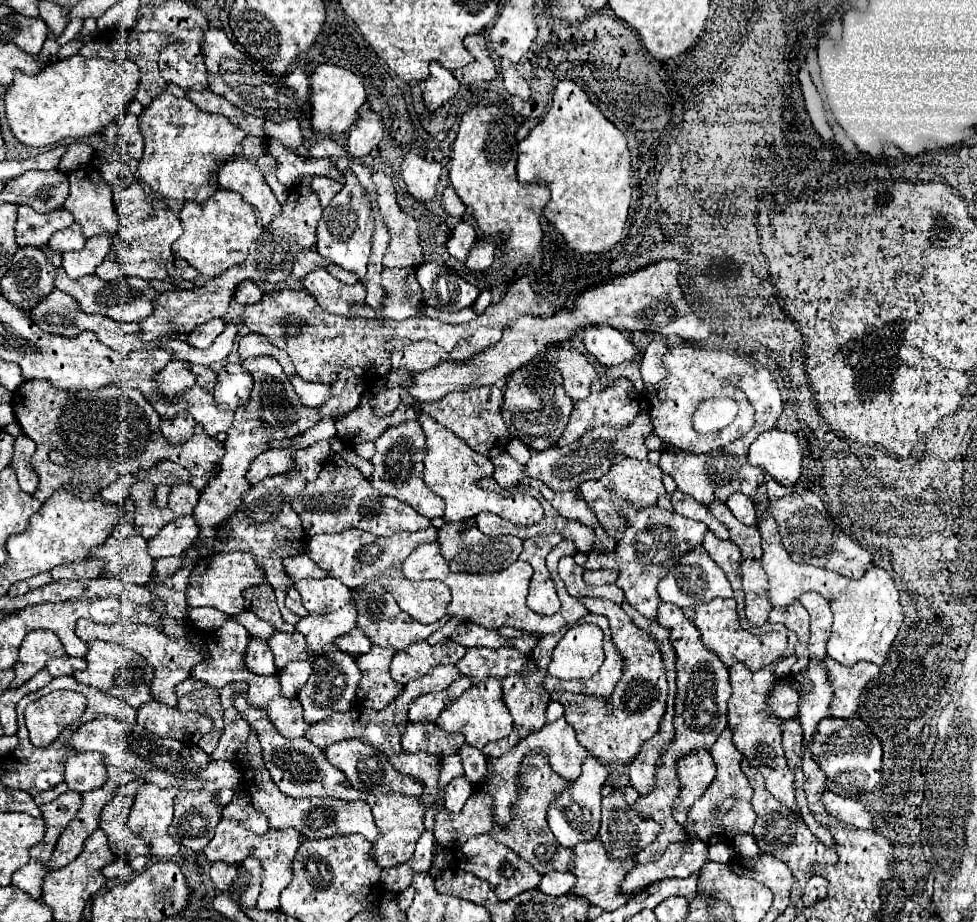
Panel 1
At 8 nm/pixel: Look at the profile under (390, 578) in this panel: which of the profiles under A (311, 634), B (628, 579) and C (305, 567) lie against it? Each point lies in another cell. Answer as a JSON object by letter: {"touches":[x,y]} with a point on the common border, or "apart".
{"A":{"touches":[341,582]},"B":"apart","C":{"touches":[317,563]}}

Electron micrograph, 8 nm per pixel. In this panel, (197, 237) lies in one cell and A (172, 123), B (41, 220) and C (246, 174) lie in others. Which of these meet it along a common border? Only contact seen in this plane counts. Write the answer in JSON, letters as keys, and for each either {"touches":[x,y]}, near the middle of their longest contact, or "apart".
{"A":{"touches":[205,200]},"B":"apart","C":{"touches":[245,201]}}

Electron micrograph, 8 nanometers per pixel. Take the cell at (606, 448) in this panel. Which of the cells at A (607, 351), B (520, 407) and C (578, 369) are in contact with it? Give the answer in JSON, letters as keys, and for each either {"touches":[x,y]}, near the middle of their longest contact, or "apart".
{"A":"apart","B":{"touches":[545,448]},"C":"apart"}

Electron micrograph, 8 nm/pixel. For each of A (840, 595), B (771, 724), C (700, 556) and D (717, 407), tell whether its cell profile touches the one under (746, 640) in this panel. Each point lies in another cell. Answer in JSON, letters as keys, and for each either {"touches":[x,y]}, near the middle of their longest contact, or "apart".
{"A":"apart","B":{"touches":[750,669]},"C":{"touches":[707,600]},"D":"apart"}

